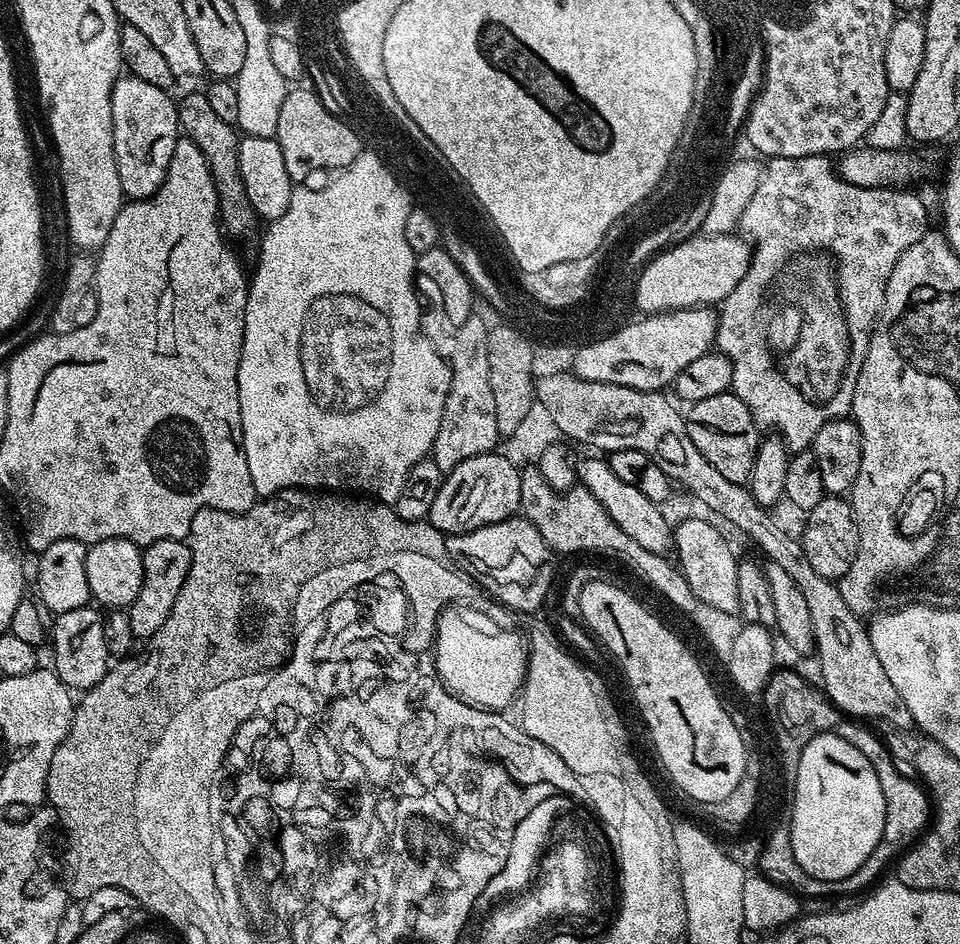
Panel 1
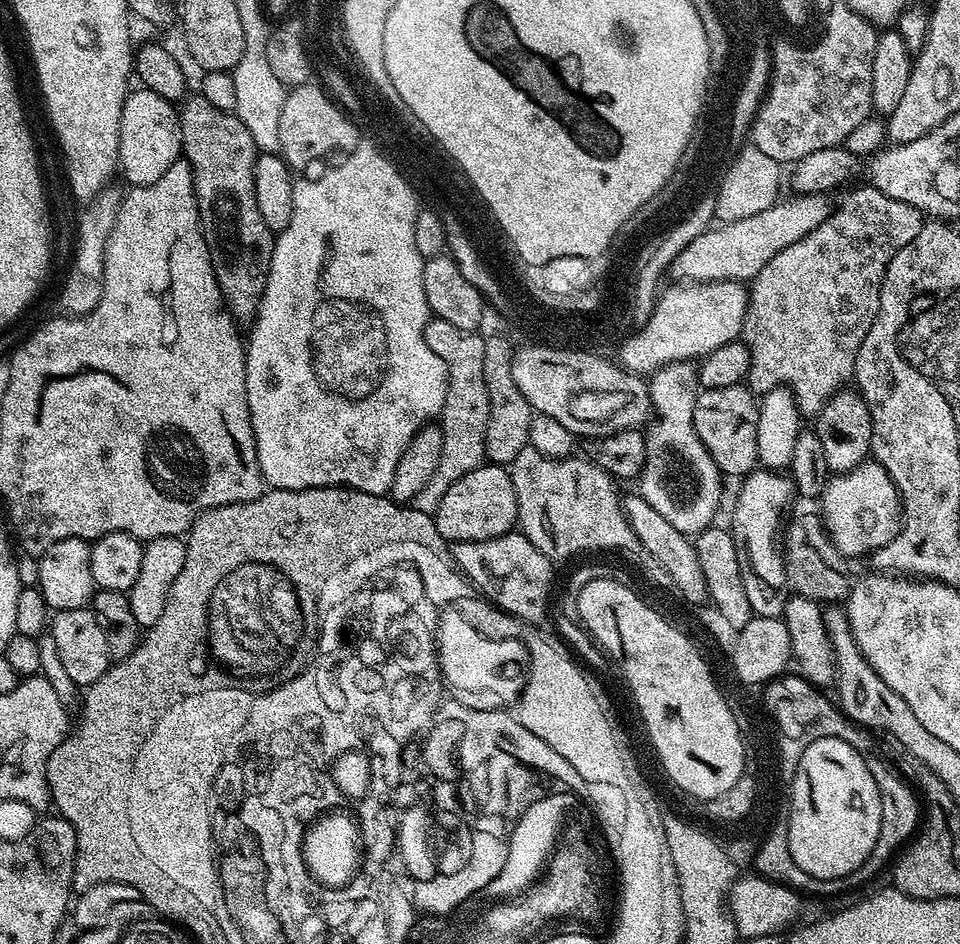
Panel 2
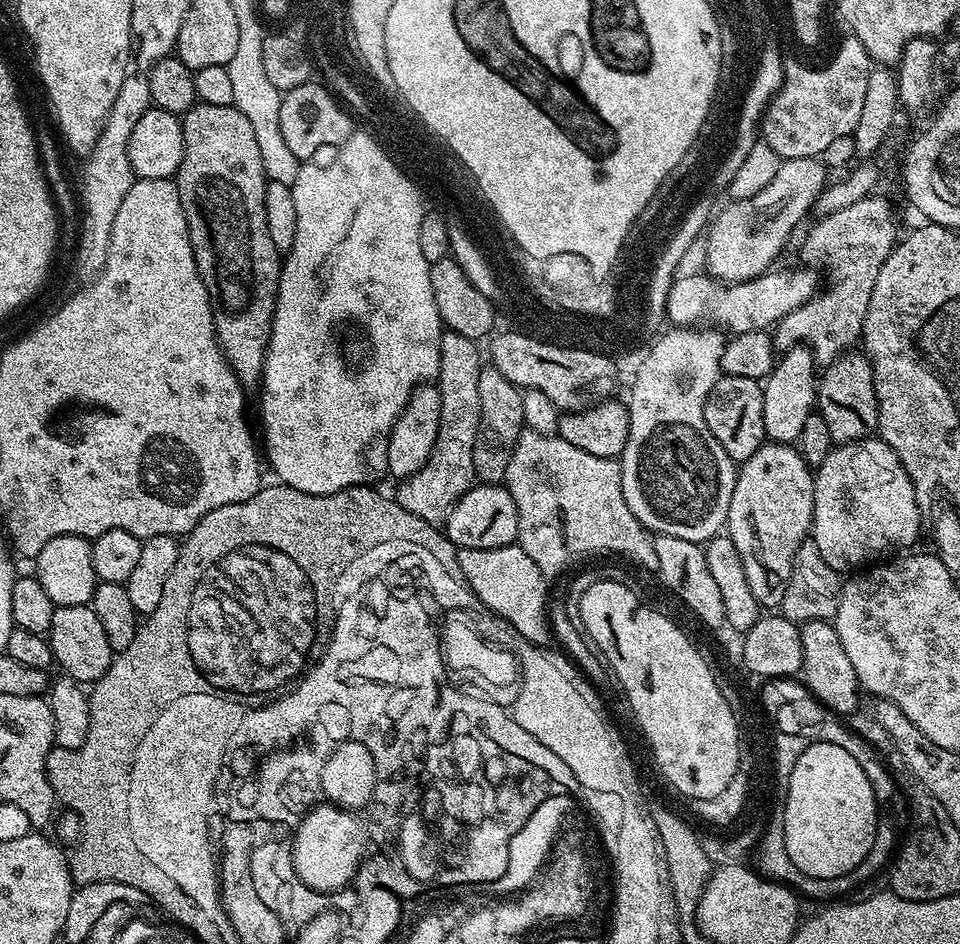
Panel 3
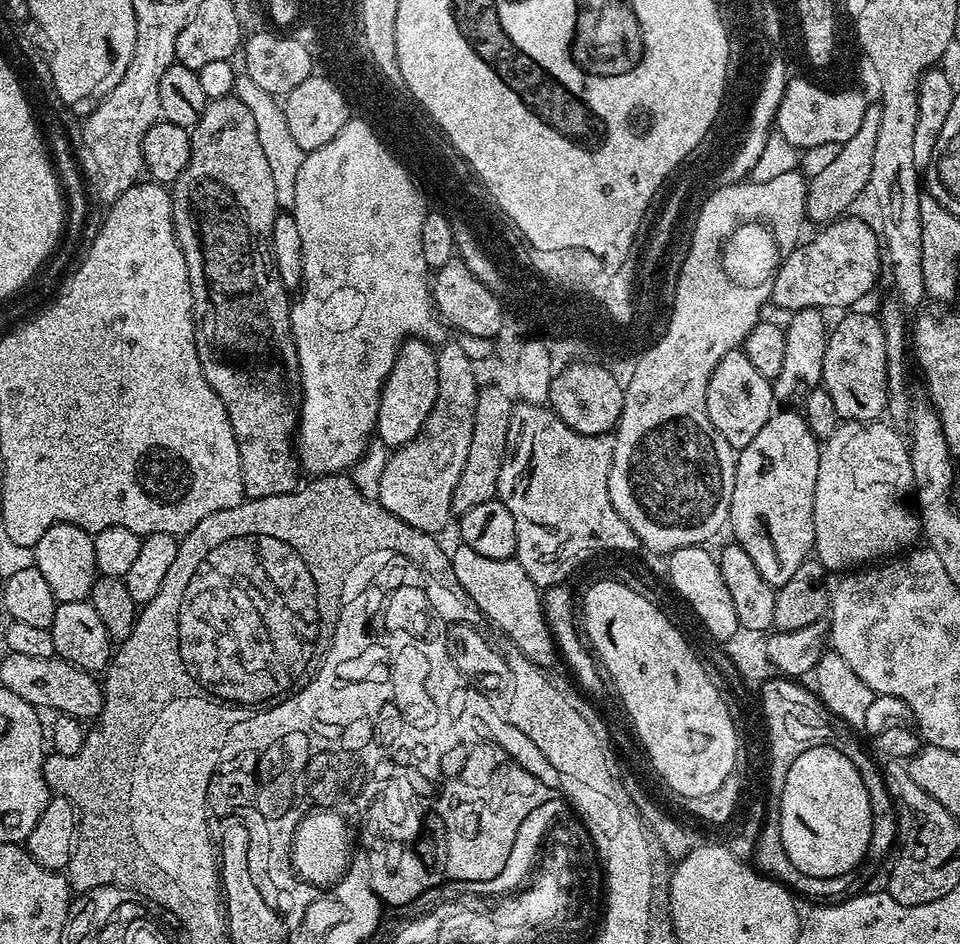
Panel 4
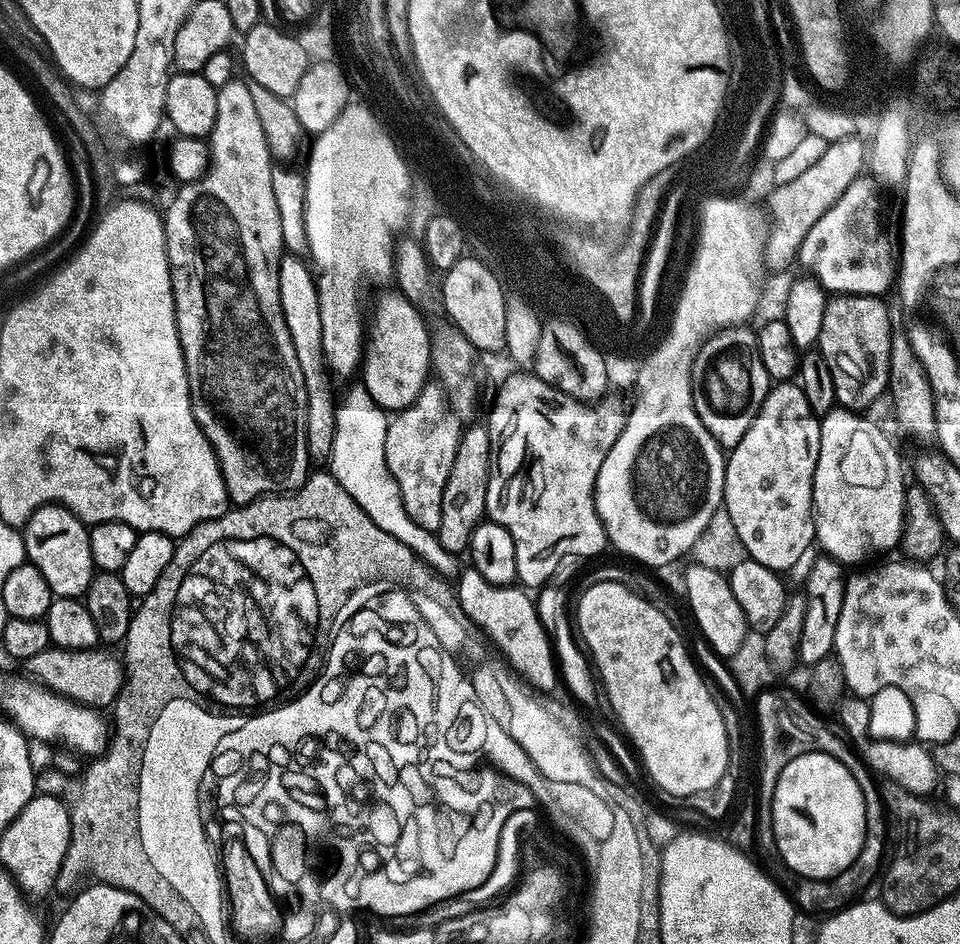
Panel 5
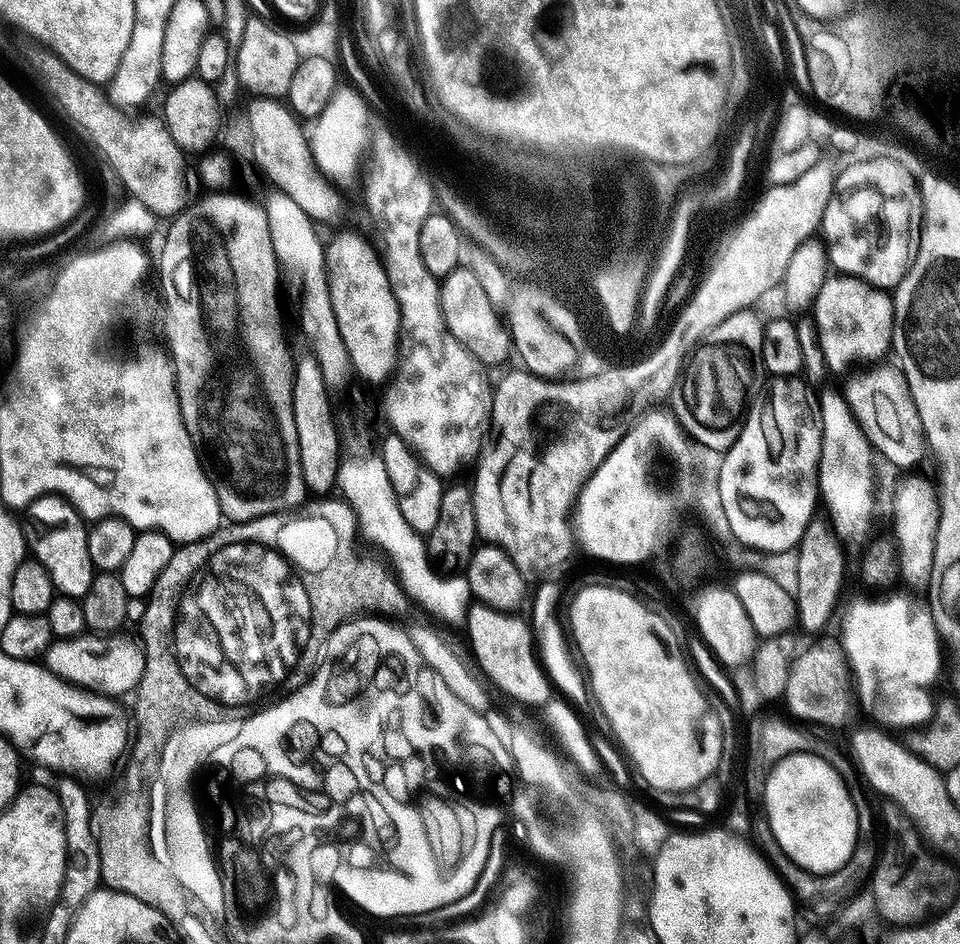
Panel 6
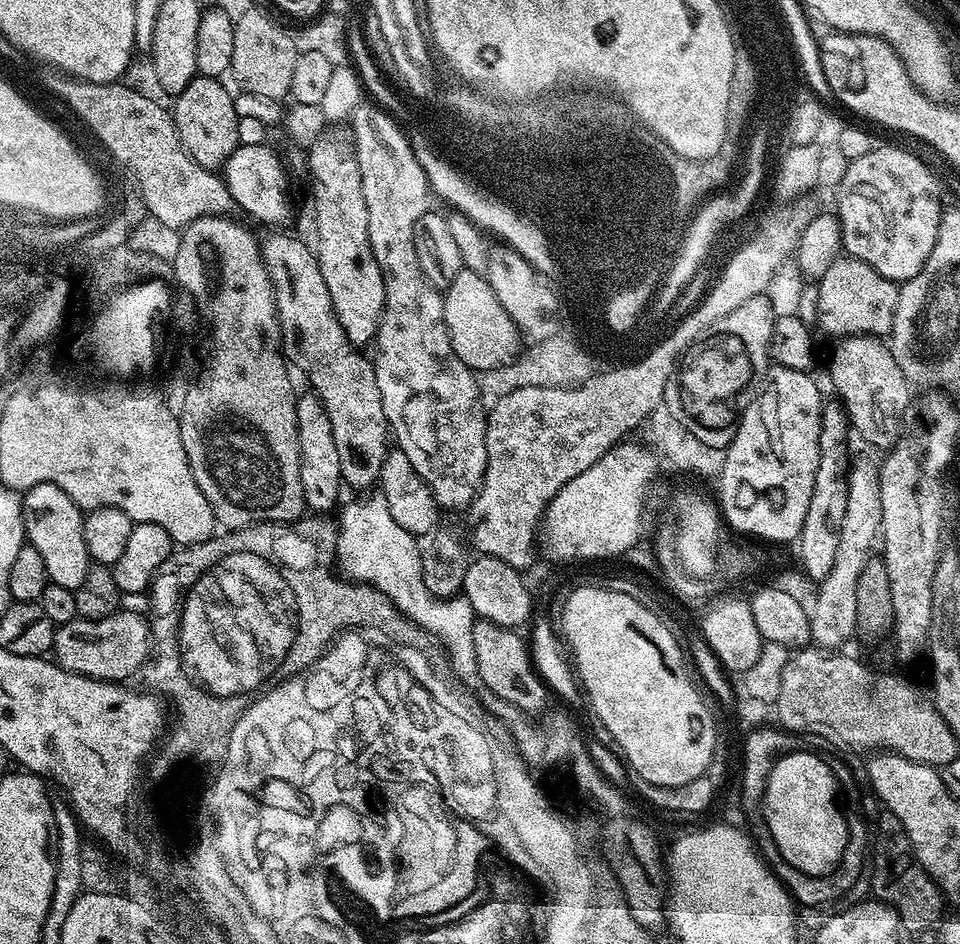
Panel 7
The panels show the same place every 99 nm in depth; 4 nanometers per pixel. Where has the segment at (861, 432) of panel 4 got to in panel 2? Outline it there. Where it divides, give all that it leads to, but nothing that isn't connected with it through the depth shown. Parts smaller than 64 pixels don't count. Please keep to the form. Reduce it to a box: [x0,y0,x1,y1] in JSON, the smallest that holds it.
[818,460,902,556]

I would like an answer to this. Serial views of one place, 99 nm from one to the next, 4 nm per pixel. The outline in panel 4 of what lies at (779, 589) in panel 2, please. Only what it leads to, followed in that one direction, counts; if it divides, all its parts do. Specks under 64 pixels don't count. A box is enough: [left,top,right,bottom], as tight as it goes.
[728,411,821,589]

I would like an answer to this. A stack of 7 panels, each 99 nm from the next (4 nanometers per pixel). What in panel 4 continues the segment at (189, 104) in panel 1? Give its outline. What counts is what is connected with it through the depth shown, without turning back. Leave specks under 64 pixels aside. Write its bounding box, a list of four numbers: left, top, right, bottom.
[171,95,302,500]

